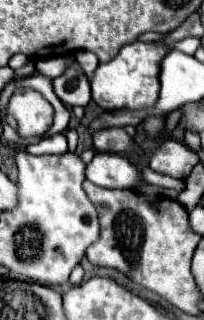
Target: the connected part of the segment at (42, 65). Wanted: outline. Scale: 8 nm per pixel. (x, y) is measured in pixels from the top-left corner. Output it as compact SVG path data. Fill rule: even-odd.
M50 57L36 62L36 70L40 74L54 79L62 75L68 65L69 63L64 57Z

